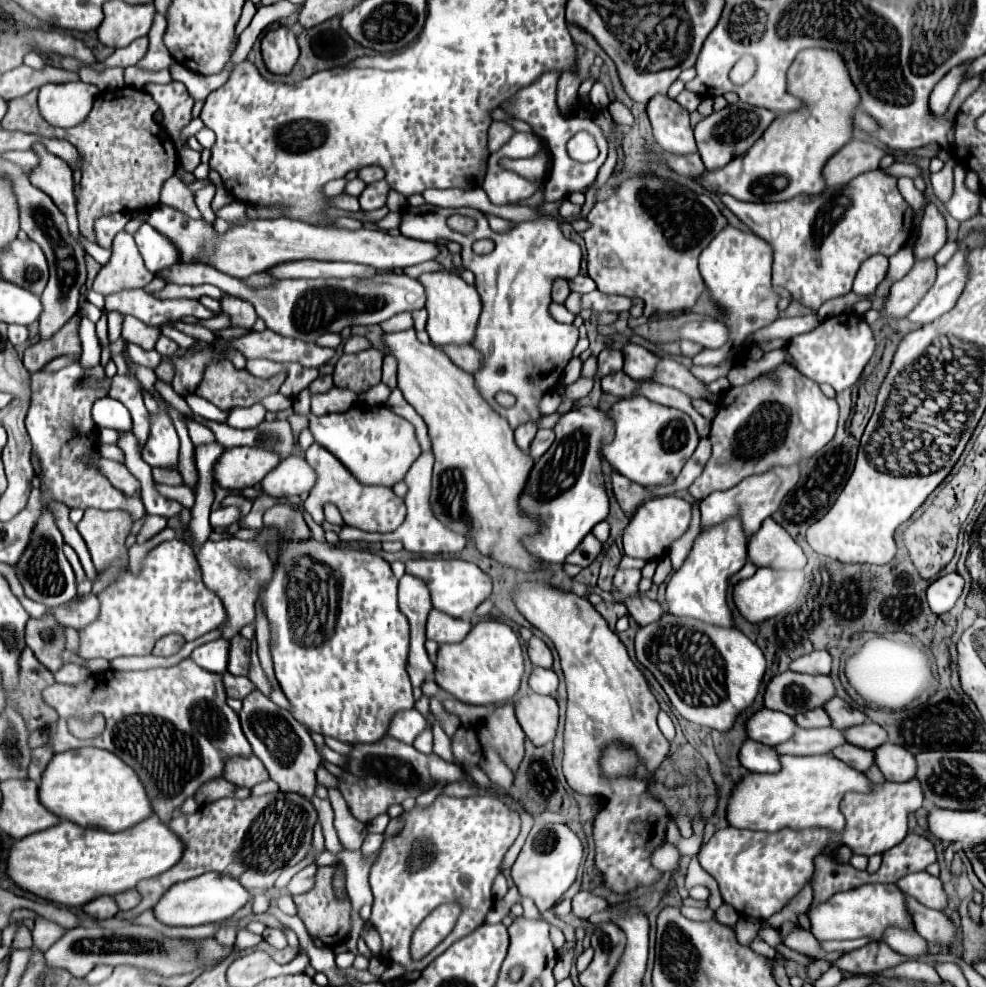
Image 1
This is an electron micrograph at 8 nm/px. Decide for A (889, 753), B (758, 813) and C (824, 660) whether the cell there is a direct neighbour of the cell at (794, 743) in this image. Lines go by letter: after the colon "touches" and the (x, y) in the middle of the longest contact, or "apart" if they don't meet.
A: apart
B: touches (805, 755)
C: apart

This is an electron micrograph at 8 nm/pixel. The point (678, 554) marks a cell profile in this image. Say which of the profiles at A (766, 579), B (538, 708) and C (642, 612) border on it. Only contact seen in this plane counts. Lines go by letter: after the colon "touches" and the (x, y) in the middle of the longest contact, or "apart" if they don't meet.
A: apart
B: apart
C: apart

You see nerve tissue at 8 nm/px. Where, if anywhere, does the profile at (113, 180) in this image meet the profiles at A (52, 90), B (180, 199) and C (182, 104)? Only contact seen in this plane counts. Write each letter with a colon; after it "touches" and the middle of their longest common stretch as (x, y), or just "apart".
A: touches (58, 126)
B: touches (162, 186)
C: touches (152, 97)

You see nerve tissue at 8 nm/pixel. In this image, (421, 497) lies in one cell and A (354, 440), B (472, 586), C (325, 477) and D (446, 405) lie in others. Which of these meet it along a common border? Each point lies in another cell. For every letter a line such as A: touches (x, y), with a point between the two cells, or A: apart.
A: touches (411, 465)
B: touches (438, 555)
C: touches (380, 532)
D: touches (431, 509)

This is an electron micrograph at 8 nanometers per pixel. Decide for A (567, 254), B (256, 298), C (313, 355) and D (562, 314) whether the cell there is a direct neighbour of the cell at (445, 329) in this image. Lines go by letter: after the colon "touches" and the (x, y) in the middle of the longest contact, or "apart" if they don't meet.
A: touches (479, 315)
B: touches (423, 290)
C: apart
D: apart

